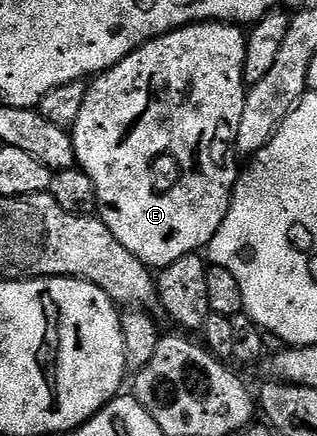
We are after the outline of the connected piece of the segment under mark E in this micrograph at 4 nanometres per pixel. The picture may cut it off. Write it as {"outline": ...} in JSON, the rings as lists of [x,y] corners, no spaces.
{"outline":[[[205,21],[188,25],[184,29],[176,29],[161,37],[147,41],[139,49],[134,50],[126,59],[122,59],[113,69],[107,69],[99,74],[88,85],[86,95],[82,99],[82,112],[78,115],[76,124],[70,132],[76,160],[79,168],[94,183],[96,192],[96,208],[98,216],[106,227],[110,227],[110,235],[141,261],[143,265],[159,271],[170,263],[182,259],[191,253],[200,253],[214,239],[218,227],[222,227],[222,219],[226,219],[226,211],[232,202],[232,191],[236,187],[238,154],[236,152],[236,136],[238,123],[242,123],[242,107],[244,106],[244,64],[246,63],[246,43],[248,38],[245,30],[239,25],[230,25],[223,21]]]}

